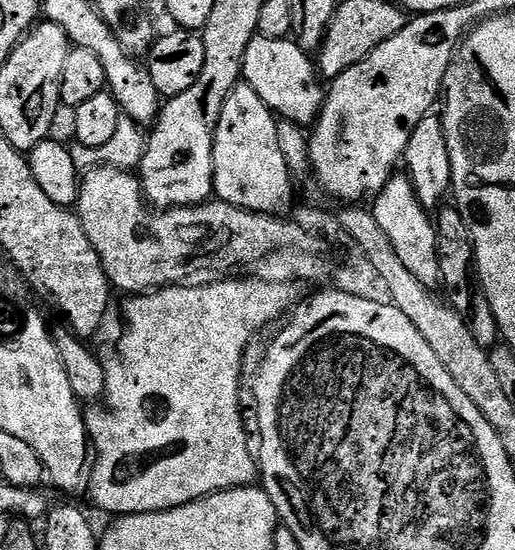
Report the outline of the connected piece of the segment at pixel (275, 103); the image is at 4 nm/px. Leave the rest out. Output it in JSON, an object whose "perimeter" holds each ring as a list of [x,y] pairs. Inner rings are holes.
{"perimeter":[[[256,35],[245,52],[242,79],[250,88],[257,90],[272,112],[284,121],[291,121],[298,126],[311,126],[323,111],[325,88],[320,73],[312,57],[294,39],[278,40]]]}

